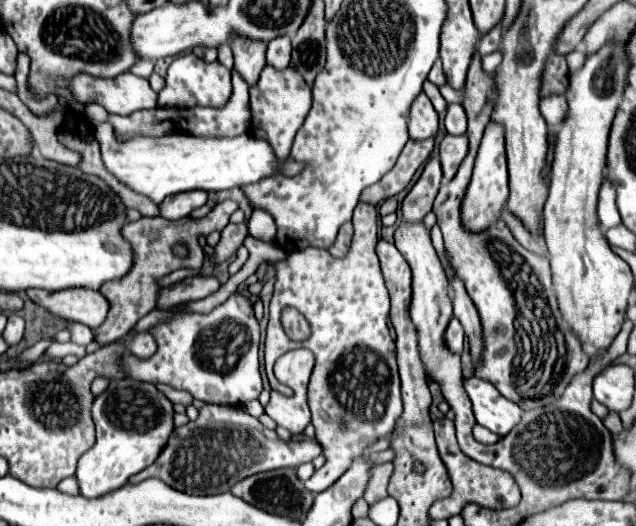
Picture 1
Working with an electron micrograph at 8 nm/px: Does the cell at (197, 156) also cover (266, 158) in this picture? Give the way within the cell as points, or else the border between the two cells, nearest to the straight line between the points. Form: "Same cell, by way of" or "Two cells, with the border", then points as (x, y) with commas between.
Same cell, by way of (242, 152)

